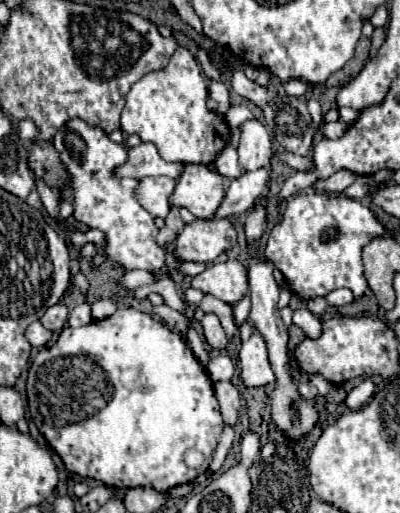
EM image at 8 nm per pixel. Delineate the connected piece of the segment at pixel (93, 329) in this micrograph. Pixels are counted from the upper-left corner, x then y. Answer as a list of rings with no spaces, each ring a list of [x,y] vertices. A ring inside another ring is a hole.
[[[119,308],[109,318],[103,318],[97,322],[93,320],[91,324],[85,324],[81,328],[71,328],[71,326],[63,328],[59,340],[51,348],[43,348],[33,358],[33,364],[27,374],[27,406],[29,406],[29,414],[31,414],[37,430],[45,436],[47,444],[61,456],[61,460],[65,462],[65,468],[69,472],[99,480],[111,488],[139,488],[141,486],[141,488],[153,488],[153,490],[165,492],[177,484],[193,482],[199,474],[207,472],[207,468],[211,464],[211,456],[213,456],[217,440],[219,440],[219,434],[223,430],[223,418],[219,412],[219,402],[213,392],[213,382],[211,382],[207,370],[195,360],[185,338],[179,332],[167,328],[163,322],[159,322],[153,316],[139,312],[135,308]],[[191,448],[195,448],[203,454],[203,464],[199,468],[187,468],[187,464],[183,460],[183,454]]]

